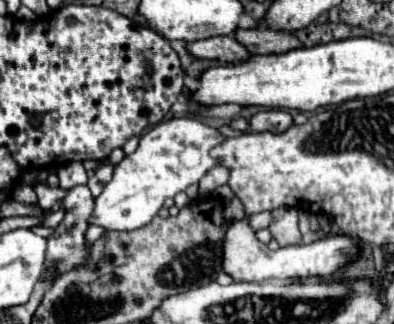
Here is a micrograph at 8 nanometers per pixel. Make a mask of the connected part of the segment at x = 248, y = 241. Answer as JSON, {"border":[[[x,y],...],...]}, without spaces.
{"border":[[[246,219],[230,223],[226,235],[224,235],[224,245],[222,245],[222,269],[226,275],[230,275],[234,281],[266,281],[266,279],[308,279],[316,275],[330,275],[338,271],[342,265],[350,263],[358,253],[358,241],[346,235],[336,235],[336,237],[322,237],[314,243],[300,243],[300,245],[290,245],[290,247],[280,247],[278,251],[270,251],[268,245],[260,243],[254,237],[252,227],[248,225]]]}

